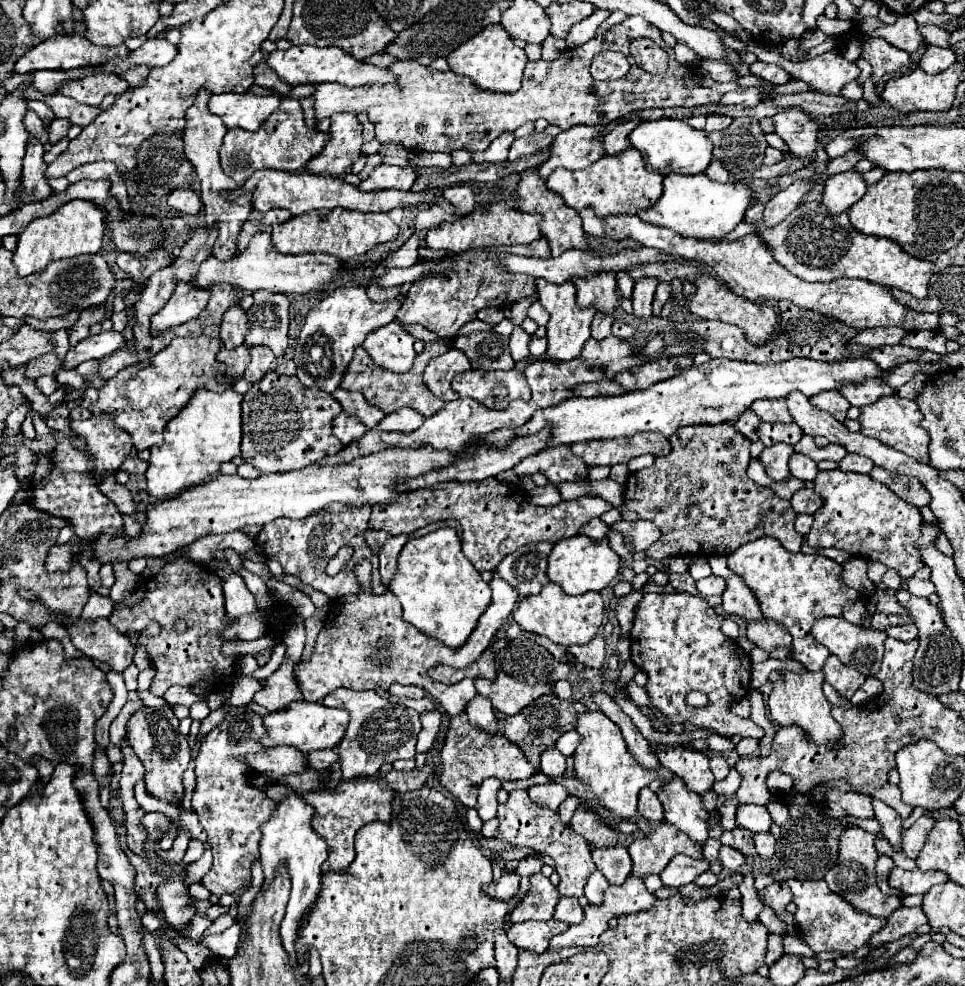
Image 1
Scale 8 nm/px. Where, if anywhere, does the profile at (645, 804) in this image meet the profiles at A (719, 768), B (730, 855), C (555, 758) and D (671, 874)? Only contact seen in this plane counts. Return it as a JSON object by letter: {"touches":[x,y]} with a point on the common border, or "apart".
{"A":"apart","B":"apart","C":"apart","D":"apart"}

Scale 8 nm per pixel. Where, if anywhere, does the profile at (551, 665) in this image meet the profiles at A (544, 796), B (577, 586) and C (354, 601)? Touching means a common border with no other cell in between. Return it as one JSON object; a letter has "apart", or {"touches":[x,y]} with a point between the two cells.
{"A":"apart","B":"apart","C":{"touches":[475,687]}}

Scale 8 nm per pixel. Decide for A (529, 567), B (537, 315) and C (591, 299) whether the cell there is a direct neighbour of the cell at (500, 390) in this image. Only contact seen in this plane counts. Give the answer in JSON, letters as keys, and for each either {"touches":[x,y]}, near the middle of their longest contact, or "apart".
{"A":"apart","B":"apart","C":"apart"}

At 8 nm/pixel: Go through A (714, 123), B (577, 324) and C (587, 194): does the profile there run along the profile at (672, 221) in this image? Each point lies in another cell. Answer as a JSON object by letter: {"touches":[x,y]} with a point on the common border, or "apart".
{"A":"apart","B":"apart","C":{"touches":[656,199]}}

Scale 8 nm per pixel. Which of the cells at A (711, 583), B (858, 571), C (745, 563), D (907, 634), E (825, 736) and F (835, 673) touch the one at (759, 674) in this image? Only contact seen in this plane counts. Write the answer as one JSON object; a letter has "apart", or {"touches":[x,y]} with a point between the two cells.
{"A":"apart","B":"apart","C":{"touches":[799,662]},"D":"apart","E":{"touches":[793,671]},"F":"apart"}

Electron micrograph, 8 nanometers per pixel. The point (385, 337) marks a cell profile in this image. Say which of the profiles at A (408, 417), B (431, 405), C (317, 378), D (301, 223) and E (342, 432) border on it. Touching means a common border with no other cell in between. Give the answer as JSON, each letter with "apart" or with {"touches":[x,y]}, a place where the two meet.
{"A":"apart","B":{"touches":[382,367]},"C":{"touches":[378,328]},"D":"apart","E":"apart"}

